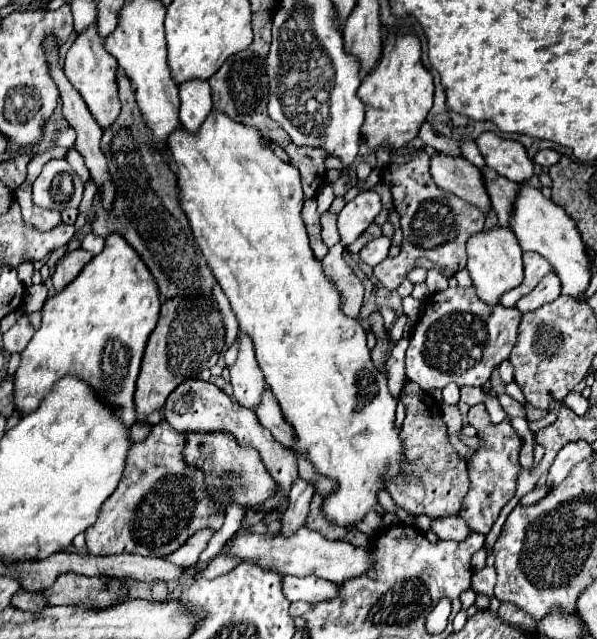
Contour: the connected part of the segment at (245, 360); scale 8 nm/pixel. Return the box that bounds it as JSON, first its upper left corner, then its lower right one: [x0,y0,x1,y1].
[229,333,265,409]

